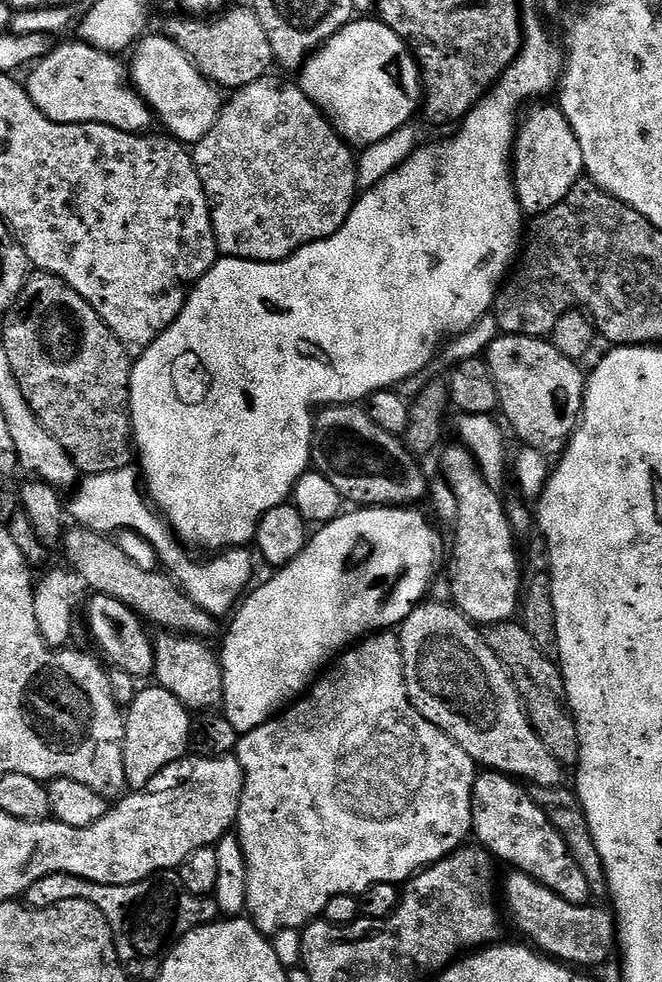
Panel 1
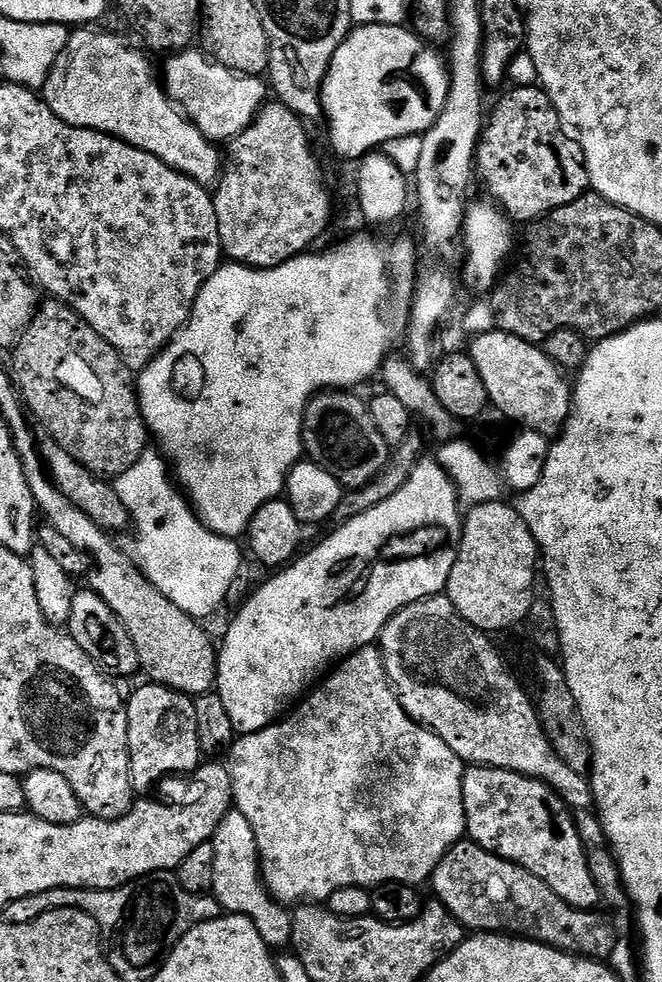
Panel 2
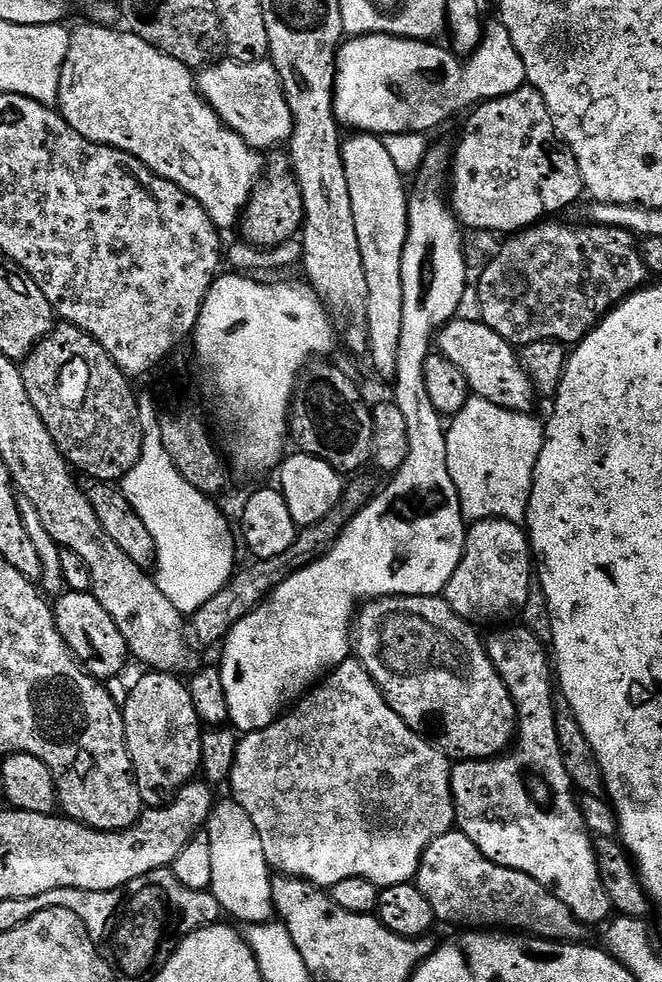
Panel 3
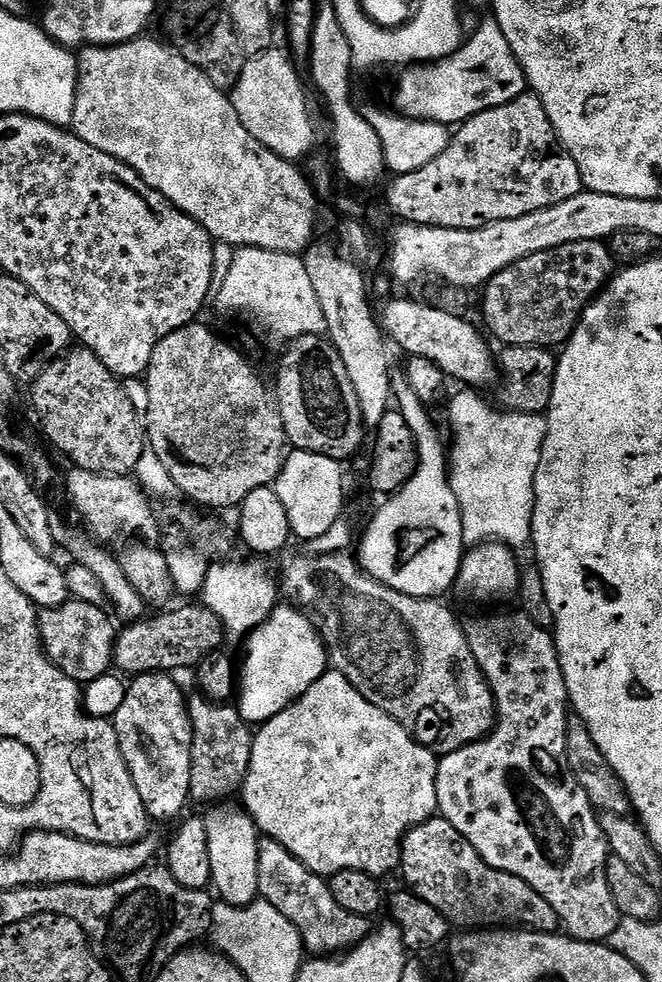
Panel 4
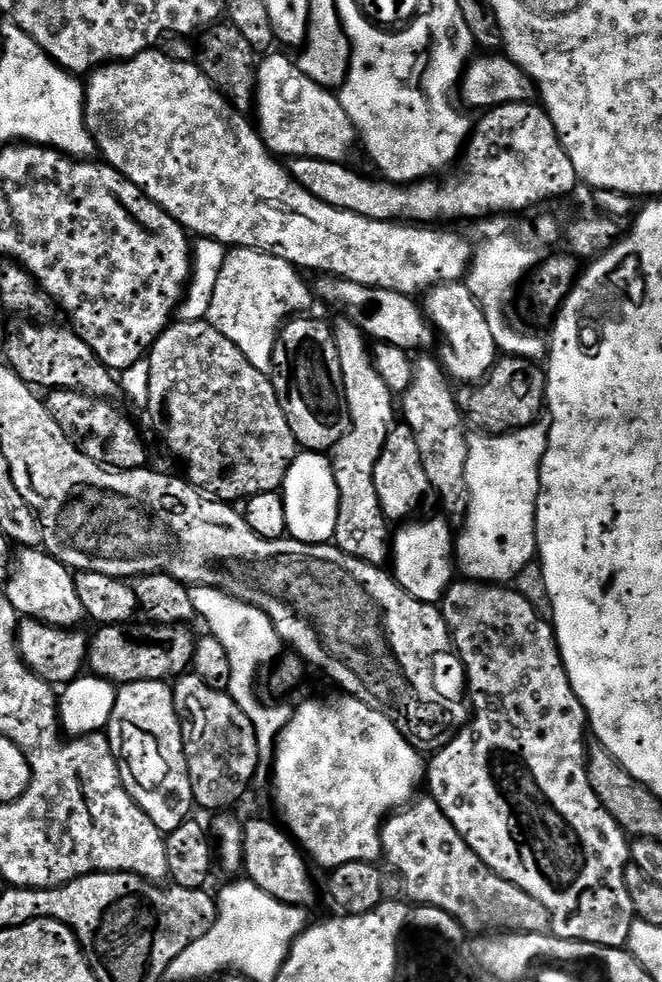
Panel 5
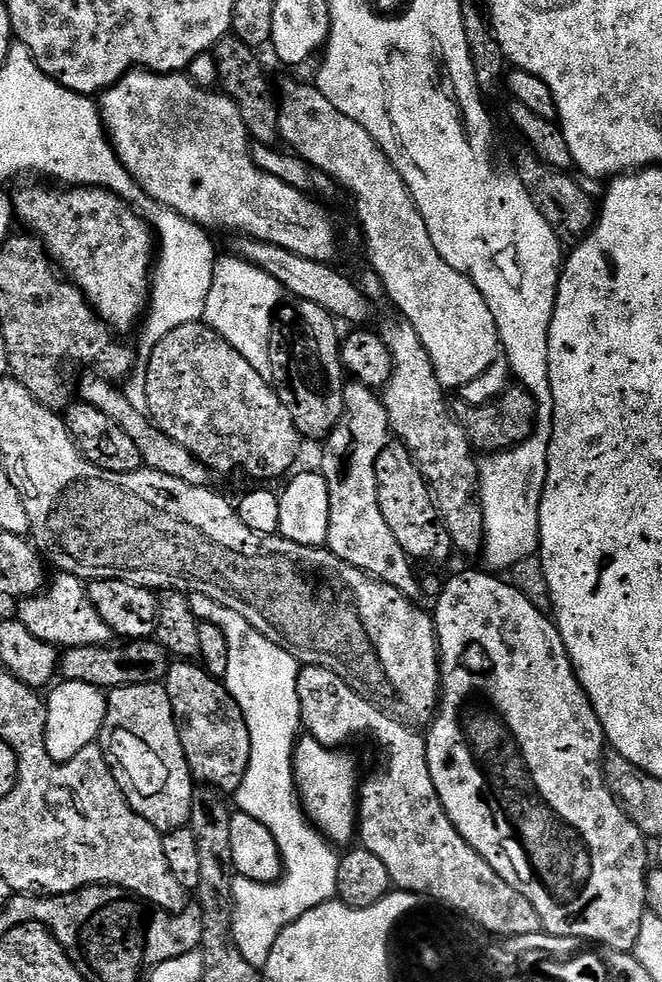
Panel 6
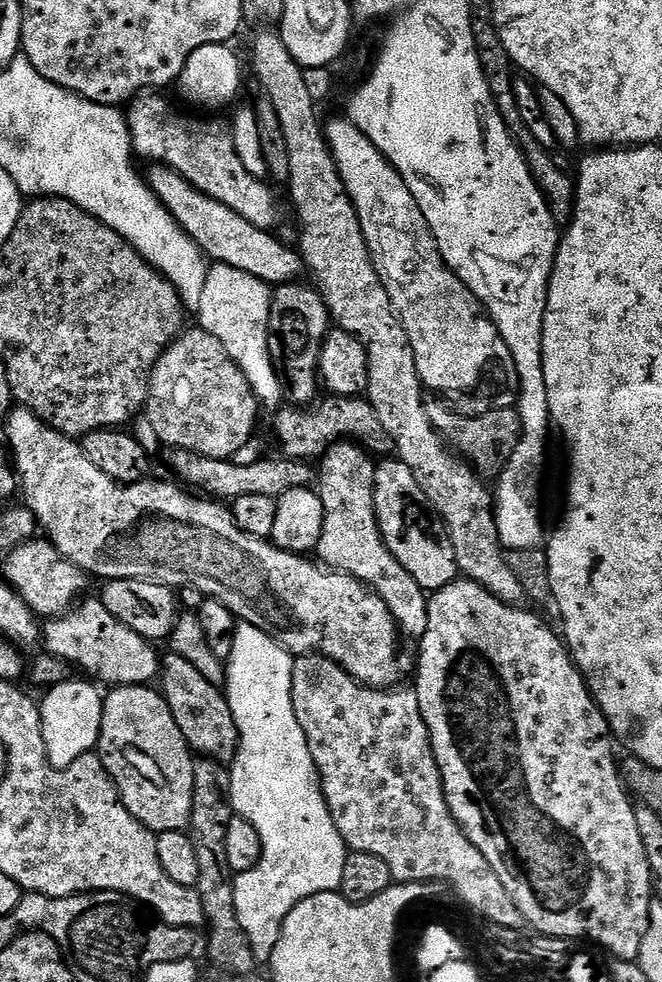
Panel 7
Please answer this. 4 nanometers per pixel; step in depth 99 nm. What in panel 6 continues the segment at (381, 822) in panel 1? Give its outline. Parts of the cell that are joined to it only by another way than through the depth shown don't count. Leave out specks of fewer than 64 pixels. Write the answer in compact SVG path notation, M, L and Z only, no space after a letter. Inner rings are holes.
M304 734L297 739L296 753L292 755L292 772L296 775L300 806L313 828L317 828L333 846L351 845L358 836L356 760L344 751L348 750L328 748L314 737Z

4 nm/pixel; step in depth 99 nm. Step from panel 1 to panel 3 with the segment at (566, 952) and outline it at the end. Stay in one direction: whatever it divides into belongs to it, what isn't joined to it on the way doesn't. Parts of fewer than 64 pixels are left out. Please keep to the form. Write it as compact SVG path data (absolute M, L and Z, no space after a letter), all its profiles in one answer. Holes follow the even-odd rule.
M459 830L442 834L442 838L434 838L434 842L426 846L414 883L422 894L426 894L426 902L430 902L441 925L461 924L464 930L515 930L533 938L557 942L580 942L585 939L586 925L572 913L566 902L558 902L558 898L554 898L554 894L550 894L550 890L534 878L490 862L490 858L486 858L482 850L478 850L478 846L474 846L474 842L470 842L470 838Z

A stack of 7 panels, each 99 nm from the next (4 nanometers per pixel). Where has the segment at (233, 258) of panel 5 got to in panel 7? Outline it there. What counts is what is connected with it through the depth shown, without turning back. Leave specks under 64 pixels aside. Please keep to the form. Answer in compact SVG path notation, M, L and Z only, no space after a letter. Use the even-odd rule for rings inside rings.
M213 263L208 269L205 289L196 309L199 327L222 342L230 358L246 375L261 407L266 410L279 409L285 403L284 388L270 358L268 324L272 293L268 284L253 275L232 266Z

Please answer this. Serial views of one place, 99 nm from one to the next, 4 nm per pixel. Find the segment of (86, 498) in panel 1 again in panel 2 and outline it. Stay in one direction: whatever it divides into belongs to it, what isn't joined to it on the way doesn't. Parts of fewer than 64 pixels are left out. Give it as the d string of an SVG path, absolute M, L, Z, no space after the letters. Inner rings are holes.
M146 450L130 470L115 477L114 487L131 523L136 524L144 561L138 567L152 585L178 610L197 618L212 616L240 576L240 548L231 536L211 532L178 487L170 464L159 451ZM153 451L153 452L152 452Z

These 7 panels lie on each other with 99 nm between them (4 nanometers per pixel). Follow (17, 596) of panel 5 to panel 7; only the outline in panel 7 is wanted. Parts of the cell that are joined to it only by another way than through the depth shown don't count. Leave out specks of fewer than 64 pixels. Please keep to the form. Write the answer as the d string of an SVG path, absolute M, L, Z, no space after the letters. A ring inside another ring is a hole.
M84 598L71 612L49 619L42 628L43 651L70 662L77 669L97 676L101 685L123 686L125 684L151 685L162 671L162 660L154 649L153 641L147 640L114 618L100 598Z

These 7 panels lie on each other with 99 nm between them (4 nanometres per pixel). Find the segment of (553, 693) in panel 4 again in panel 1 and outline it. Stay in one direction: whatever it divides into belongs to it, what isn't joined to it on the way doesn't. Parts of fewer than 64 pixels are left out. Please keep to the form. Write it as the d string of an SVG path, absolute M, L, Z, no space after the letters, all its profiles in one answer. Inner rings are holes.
M491 770L481 771L477 775L472 787L472 836L480 839L477 840L479 847L495 857L497 861L505 860L509 864L507 866L509 869L525 872L539 884L544 884L550 890L554 890L554 894L566 898L566 902L571 904L589 903L592 891L586 882L586 874L582 874L582 870L578 870L578 862L574 862L564 841L564 836L552 825L550 818L546 818L542 806L538 806L538 802L534 802L531 791L513 777Z

